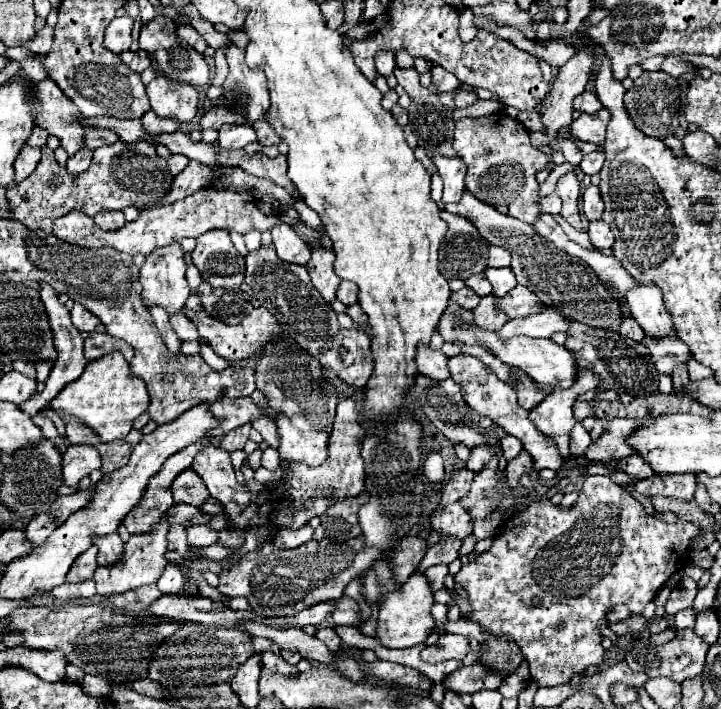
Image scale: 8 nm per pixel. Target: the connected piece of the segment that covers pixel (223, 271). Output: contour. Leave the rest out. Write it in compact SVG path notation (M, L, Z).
M208 231L196 239L192 261L212 287L236 289L244 281L244 257L234 249L228 231Z

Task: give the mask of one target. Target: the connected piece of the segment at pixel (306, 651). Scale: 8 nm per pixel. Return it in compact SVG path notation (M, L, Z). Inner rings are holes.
M238 621L236 627L246 629L254 637L264 637L274 641L280 649L288 649L294 653L300 653L304 659L320 661L320 663L332 663L334 655L328 651L328 647L318 641L316 637L304 633L302 627L288 627L288 629L276 629L258 621Z

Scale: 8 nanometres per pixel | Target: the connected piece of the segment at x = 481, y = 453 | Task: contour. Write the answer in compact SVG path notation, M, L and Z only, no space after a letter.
M478 445L478 447L474 447L472 449L472 457L466 461L466 467L470 469L470 471L474 471L474 473L478 473L482 467L486 467L486 463L494 457L494 455L498 455L498 449L500 449L500 445L490 445L490 449L488 449L488 445Z

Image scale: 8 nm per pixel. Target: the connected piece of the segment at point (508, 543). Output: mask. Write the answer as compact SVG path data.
M590 475L572 507L562 509L548 499L530 503L526 511L506 521L496 533L492 547L474 561L462 565L454 579L468 591L472 619L492 633L510 635L522 649L532 679L540 687L556 687L568 683L574 673L604 663L606 651L598 627L606 627L606 615L618 605L626 605L632 615L640 615L668 577L688 561L686 545L690 545L692 537L698 533L700 529L692 523L678 521L676 525L668 525L648 515L642 503L612 479Z

